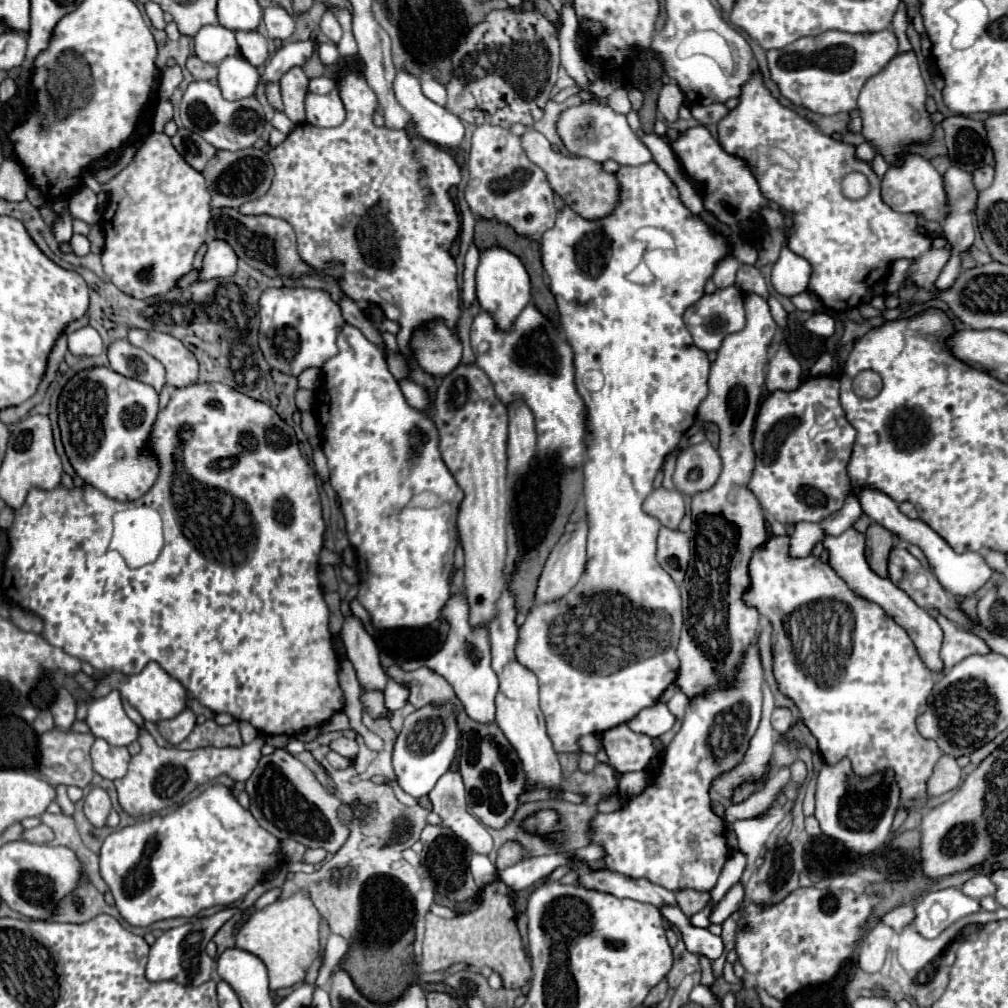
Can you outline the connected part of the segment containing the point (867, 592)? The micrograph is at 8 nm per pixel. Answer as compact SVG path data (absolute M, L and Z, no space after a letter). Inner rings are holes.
M855 528L845 530L841 536L831 536L825 538L823 542L825 550L829 552L829 564L835 570L837 576L841 576L847 586L855 592L855 596L875 602L879 604L887 616L891 616L899 626L903 626L909 634L909 638L913 640L917 654L921 656L921 660L925 662L925 666L933 672L943 672L943 660L939 656L941 650L941 642L943 642L943 630L939 628L937 620L921 606L917 606L903 590L899 590L889 578L879 578L865 562L865 536L861 532L857 532Z

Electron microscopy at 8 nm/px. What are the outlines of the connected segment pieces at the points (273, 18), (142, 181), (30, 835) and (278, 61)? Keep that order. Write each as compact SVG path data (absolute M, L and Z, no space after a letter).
M271 6L263 10L263 20L271 38L287 40L295 30L295 18L291 18L283 8Z
M153 132L137 150L133 162L115 178L111 178L109 184L97 184L93 176L85 172L81 174L81 184L91 188L93 192L107 192L109 196L109 204L101 220L101 228L105 234L105 248L101 252L101 260L105 274L121 292L133 298L165 294L183 274L193 270L193 256L207 238L207 222L211 218L211 196L207 194L203 174L183 162L183 158L179 158L179 152L171 146L169 136L165 136L163 132Z
M39 824L35 828L29 828L29 830L23 830L23 840L27 842L51 842L53 840L53 830L45 824Z
M305 40L305 42L291 42L285 44L283 48L279 48L275 52L275 56L269 60L269 64L265 64L259 74L261 74L261 82L279 82L279 78L293 66L303 66L307 62L307 58L311 58L313 52L313 42Z

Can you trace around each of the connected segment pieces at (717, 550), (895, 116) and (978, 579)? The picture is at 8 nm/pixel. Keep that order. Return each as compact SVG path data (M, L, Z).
M757 294L745 296L745 318L745 328L723 340L717 360L711 364L709 394L697 410L699 420L711 420L721 430L719 456L723 460L723 470L715 486L691 498L695 546L681 584L685 622L677 646L677 656L681 660L677 684L689 698L731 678L743 650L757 636L759 626L757 608L745 604L743 596L751 586L749 560L769 536L761 504L747 488L747 478L755 468L753 424L763 398L763 370L777 324L769 312L769 304Z
M913 50L893 56L887 66L871 76L861 88L857 110L861 114L863 134L889 164L905 152L907 144L931 140L931 120L925 112L925 98L927 90Z
M865 488L859 498L861 498L863 512L865 512L873 522L881 524L883 528L887 528L889 532L893 532L893 534L899 536L901 540L907 540L907 542L911 542L911 544L917 544L917 546L923 550L923 554L925 554L925 558L927 558L927 562L929 562L929 568L931 568L933 574L937 576L939 584L941 584L951 596L965 596L965 598L969 598L969 596L977 594L977 590L983 588L983 586L989 582L989 578L993 576L993 570L987 566L985 558L983 558L979 552L961 552L961 554L957 554L957 552L955 552L935 530L931 530L925 522L921 522L921 520L911 520L911 518L907 518L905 514L901 514L897 502L891 500L887 494L883 494L883 492L879 492L879 490Z

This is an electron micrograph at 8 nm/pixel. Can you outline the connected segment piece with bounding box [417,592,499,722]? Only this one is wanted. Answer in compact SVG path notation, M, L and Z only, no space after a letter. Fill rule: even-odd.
M465 592L451 594L443 606L443 616L449 622L449 638L445 640L443 648L431 656L429 660L417 662L419 666L429 666L437 674L441 674L457 692L459 700L463 702L469 718L475 722L493 722L495 720L495 694L499 690L497 674L491 668L491 646L489 646L489 632L487 624L471 626L469 622L469 602Z

